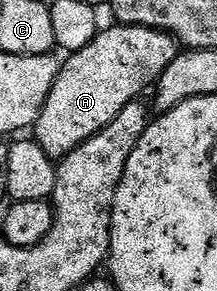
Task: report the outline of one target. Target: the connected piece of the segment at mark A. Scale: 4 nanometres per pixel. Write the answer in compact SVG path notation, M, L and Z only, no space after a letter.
M112 26L98 30L91 45L72 52L62 62L59 77L55 77L55 85L51 85L51 93L31 128L32 138L55 161L65 159L83 141L111 125L128 103L138 102L145 87L152 88L179 53L177 40L166 31Z

